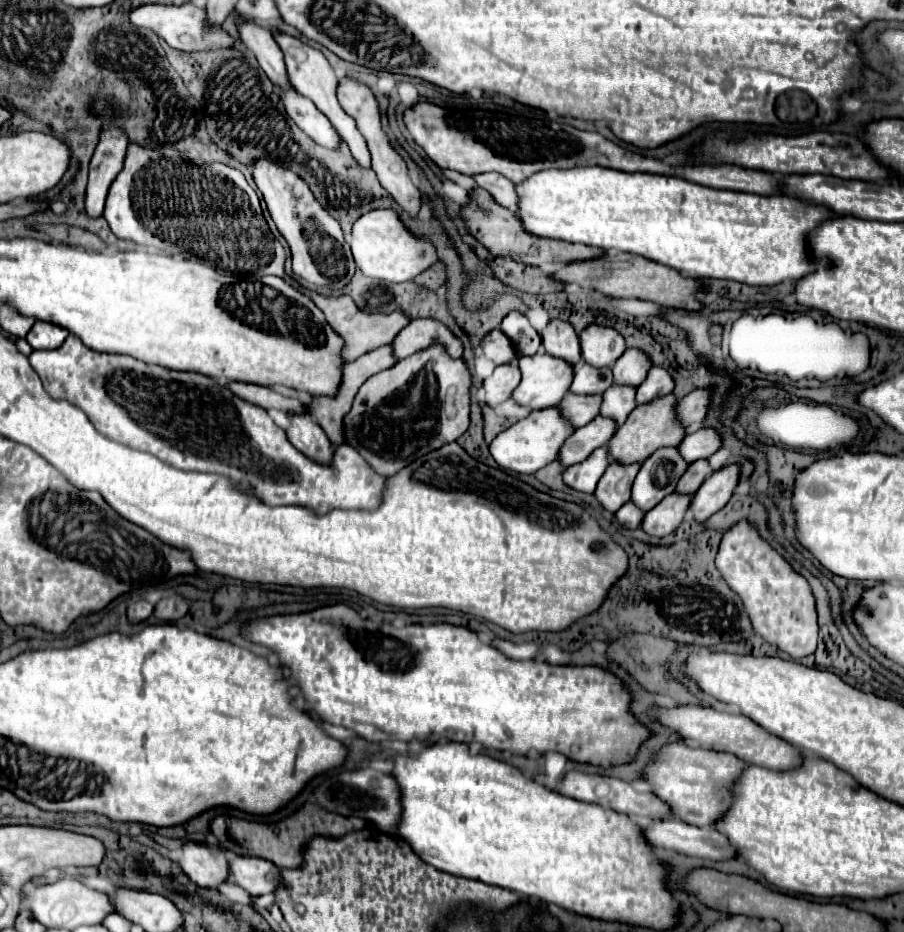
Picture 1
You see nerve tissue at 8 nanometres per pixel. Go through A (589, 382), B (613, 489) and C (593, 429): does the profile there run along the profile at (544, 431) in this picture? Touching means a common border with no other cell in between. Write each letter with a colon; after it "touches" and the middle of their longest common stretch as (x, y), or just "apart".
A: apart
B: apart
C: touches (564, 442)

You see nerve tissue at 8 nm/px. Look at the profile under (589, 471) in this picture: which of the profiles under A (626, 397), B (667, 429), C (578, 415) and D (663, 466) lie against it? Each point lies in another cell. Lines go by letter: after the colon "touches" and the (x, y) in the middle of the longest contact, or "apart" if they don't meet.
A: apart
B: touches (608, 452)
C: apart
D: apart

